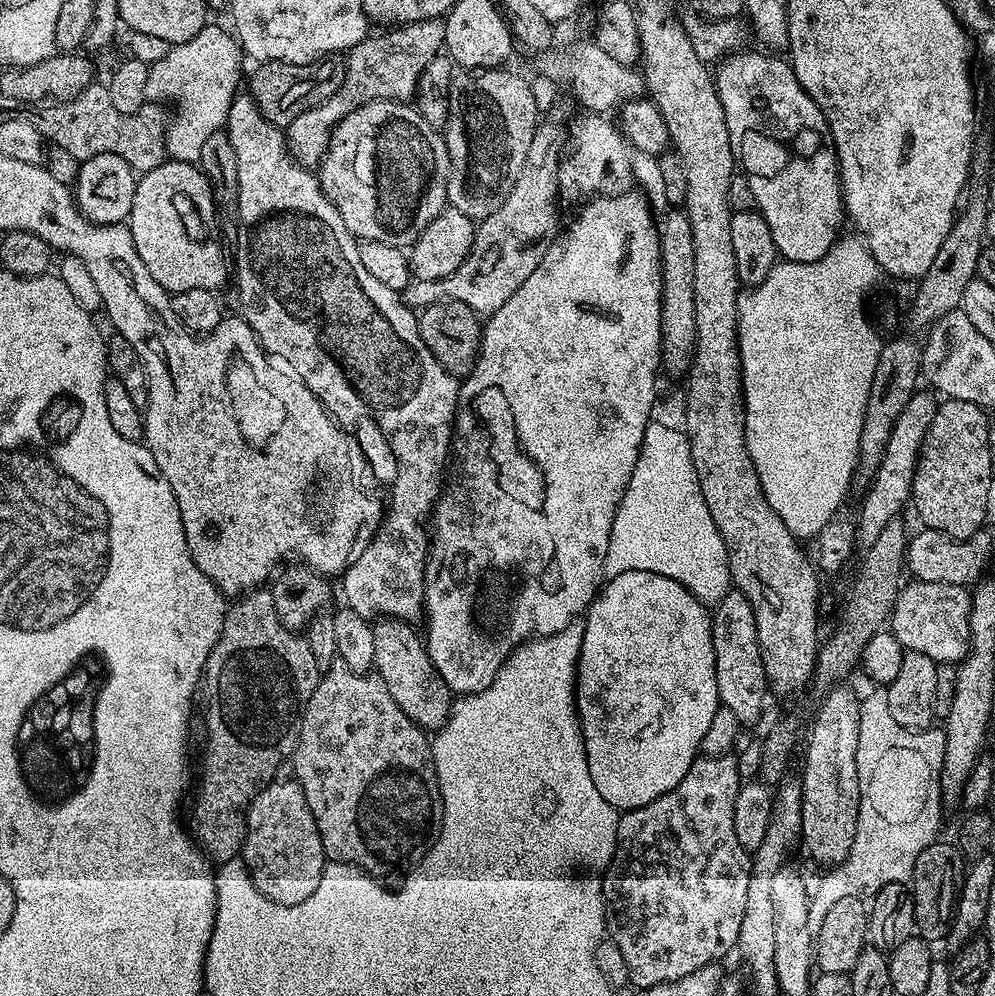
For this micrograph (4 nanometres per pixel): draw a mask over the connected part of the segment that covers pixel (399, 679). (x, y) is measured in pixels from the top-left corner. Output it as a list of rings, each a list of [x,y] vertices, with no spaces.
[[[380,618],[372,624],[374,672],[382,678],[382,682],[386,682],[386,690],[390,690],[390,695],[394,702],[398,702],[406,718],[410,718],[422,729],[439,730],[452,715],[454,693],[438,674],[421,633],[419,636],[412,628],[415,627],[409,621],[391,618]]]

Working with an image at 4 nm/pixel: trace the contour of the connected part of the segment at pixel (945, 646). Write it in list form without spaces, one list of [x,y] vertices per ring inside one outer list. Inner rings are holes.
[[[912,580],[899,589],[890,617],[890,631],[909,652],[926,654],[937,664],[959,662],[968,654],[972,597],[963,584],[927,584]]]

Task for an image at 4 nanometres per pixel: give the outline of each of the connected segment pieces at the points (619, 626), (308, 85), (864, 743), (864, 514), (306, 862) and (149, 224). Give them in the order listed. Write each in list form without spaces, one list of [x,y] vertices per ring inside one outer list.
[[[630,570],[626,574],[611,577],[601,587],[596,599],[586,609],[582,627],[584,630],[582,650],[576,663],[576,714],[580,717],[580,733],[584,735],[590,778],[594,778],[594,786],[598,786],[598,794],[602,794],[602,798],[606,798],[610,806],[618,810],[641,808],[674,790],[674,786],[678,786],[678,782],[686,778],[686,770],[690,770],[692,763],[698,759],[700,743],[702,738],[706,738],[706,729],[710,726],[710,721],[713,720],[716,711],[722,707],[714,662],[712,618],[706,605],[694,593],[686,590],[682,582],[674,582],[674,578],[666,578],[662,574],[654,574],[646,570]]]
[[[340,54],[318,56],[309,64],[291,64],[281,60],[265,60],[257,63],[252,81],[246,88],[261,114],[277,126],[287,126],[306,110],[318,106],[333,96],[344,84],[345,57]]]
[[[874,690],[860,702],[858,726],[858,826],[854,846],[842,864],[829,867],[820,885],[808,898],[810,930],[816,933],[830,906],[841,898],[875,897],[891,884],[907,885],[914,874],[914,862],[926,846],[937,843],[940,832],[940,771],[946,754],[943,727],[911,732],[898,726],[890,715],[887,691]]]
[[[931,391],[913,392],[910,402],[906,402],[906,410],[898,414],[898,422],[894,422],[894,430],[890,434],[890,442],[886,442],[886,450],[882,454],[882,462],[874,474],[872,483],[863,493],[864,501],[860,504],[860,521],[855,521],[856,543],[861,549],[867,550],[877,541],[878,534],[885,529],[891,519],[899,517],[909,503],[912,495],[912,479],[916,460],[920,457],[920,443],[938,407],[938,400]]]
[[[280,779],[265,783],[248,808],[248,829],[244,835],[242,859],[254,886],[263,896],[276,904],[294,906],[298,902],[306,902],[306,898],[310,898],[310,894],[318,890],[318,882],[324,876],[326,857],[314,814],[310,814],[310,806],[306,802],[306,794],[295,779]]]
[[[168,158],[154,170],[139,177],[134,206],[126,223],[136,239],[138,256],[142,262],[146,262],[146,270],[154,274],[154,282],[161,284],[169,294],[195,288],[220,290],[227,280],[229,283],[230,264],[224,261],[224,248],[216,233],[216,216],[218,209],[212,198],[212,186],[196,164]]]

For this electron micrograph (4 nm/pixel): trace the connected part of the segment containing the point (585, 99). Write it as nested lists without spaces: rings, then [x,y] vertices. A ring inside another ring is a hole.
[[[594,42],[570,45],[568,56],[553,58],[552,68],[556,80],[568,83],[569,90],[576,95],[584,110],[592,114],[607,113],[607,108],[615,109],[625,101],[643,97],[646,92],[643,75],[635,67],[614,62],[614,58],[610,58],[610,54],[606,54],[606,50]]]

